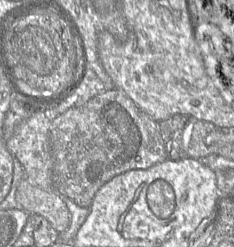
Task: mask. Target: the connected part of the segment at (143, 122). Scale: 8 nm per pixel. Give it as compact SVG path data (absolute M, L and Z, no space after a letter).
M114 88L106 90L103 93L89 99L82 105L68 109L63 114L57 116L50 124L50 150L53 161L53 189L61 196L67 196L78 206L90 208L97 191L115 176L135 169L148 169L153 165L164 162L168 159L161 134L159 124L150 118L142 109L140 109L121 89Z

